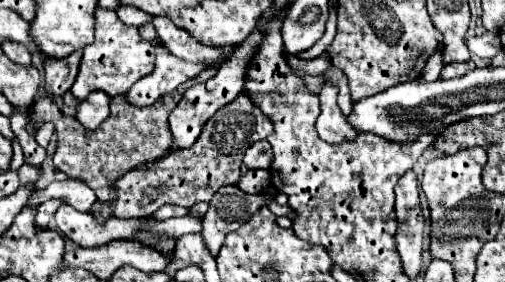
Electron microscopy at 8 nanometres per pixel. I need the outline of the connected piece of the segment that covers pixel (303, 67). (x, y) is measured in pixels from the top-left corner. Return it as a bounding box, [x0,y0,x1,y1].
[285,53,331,75]

